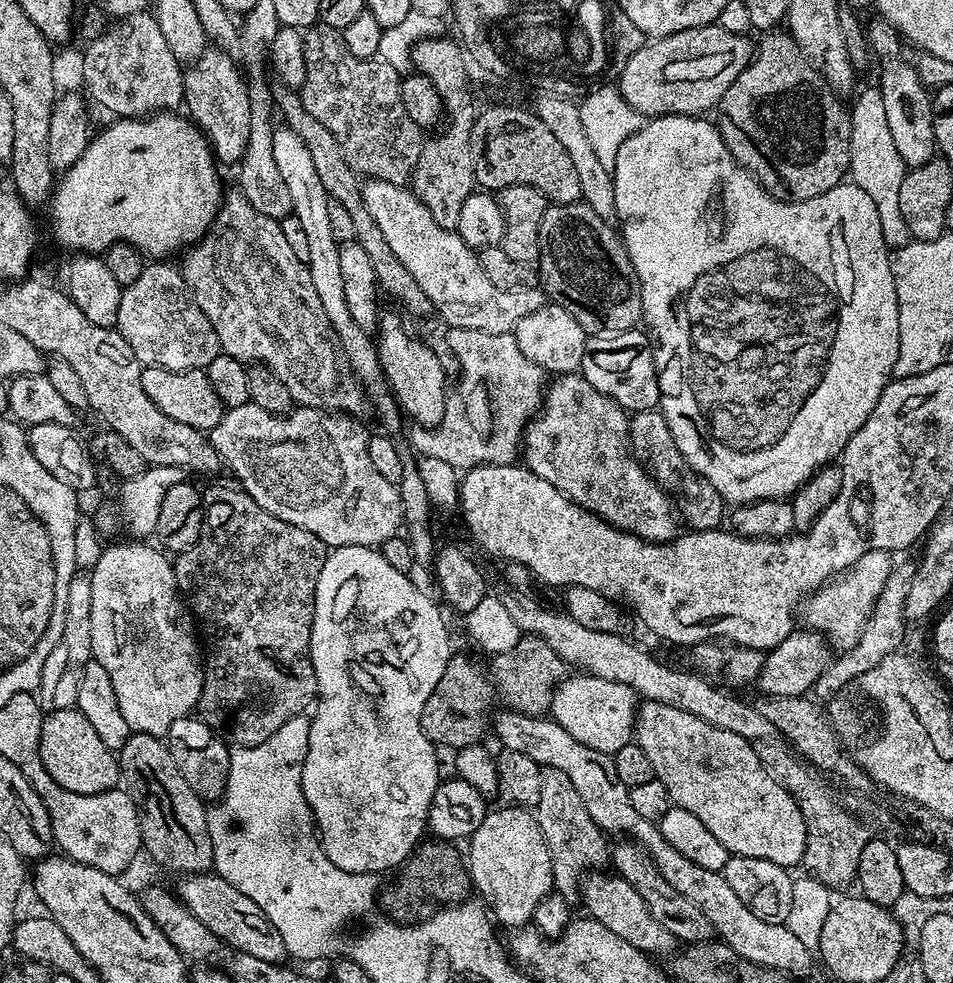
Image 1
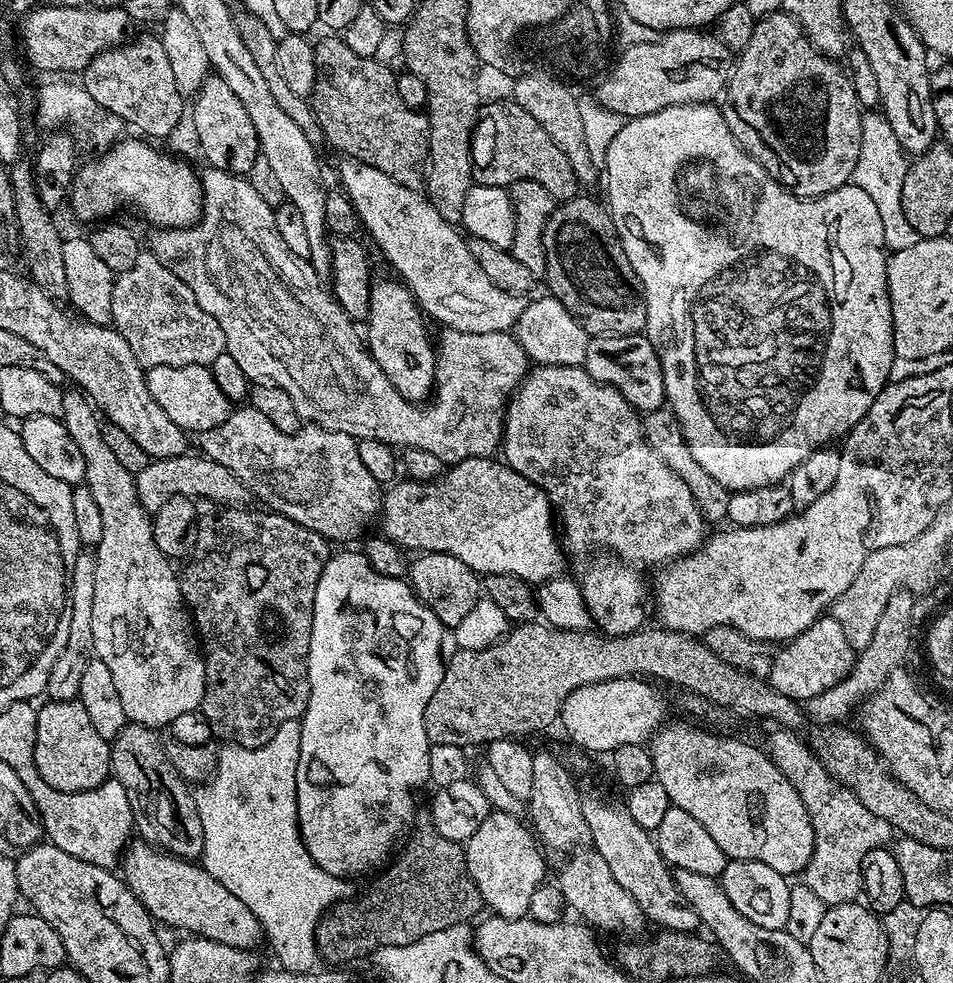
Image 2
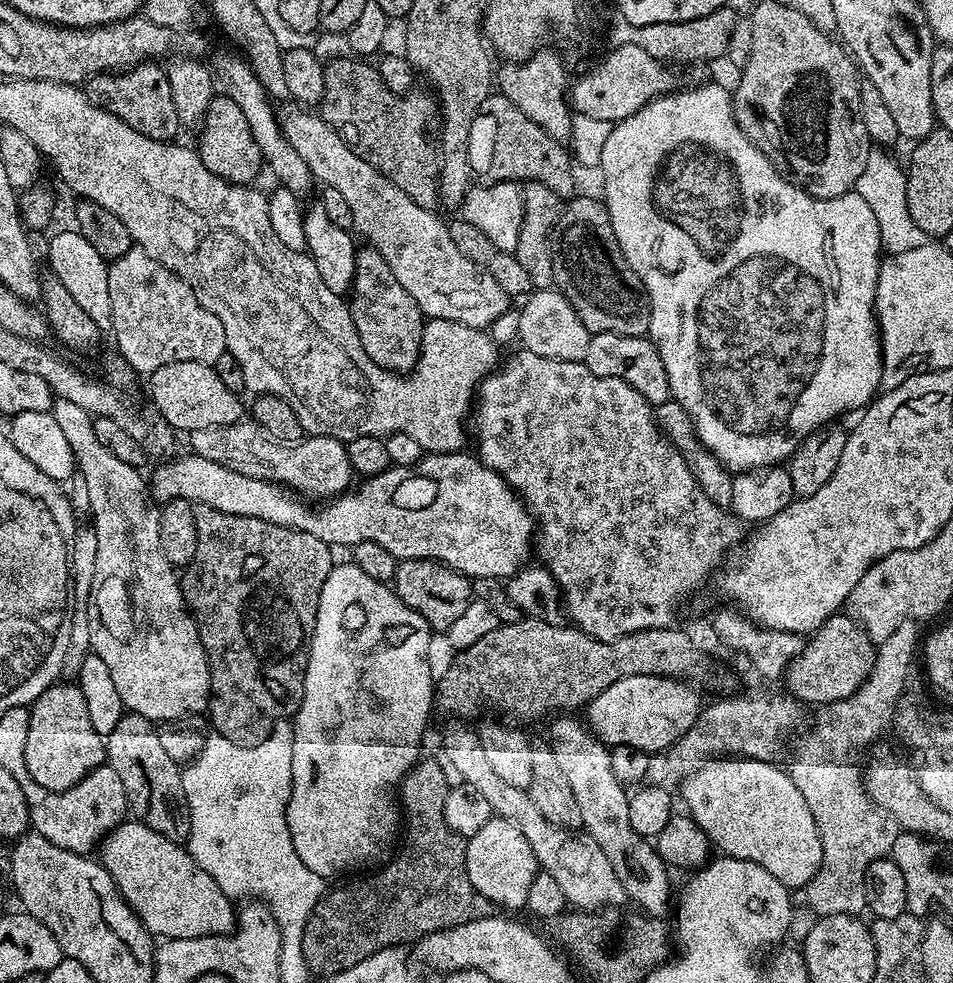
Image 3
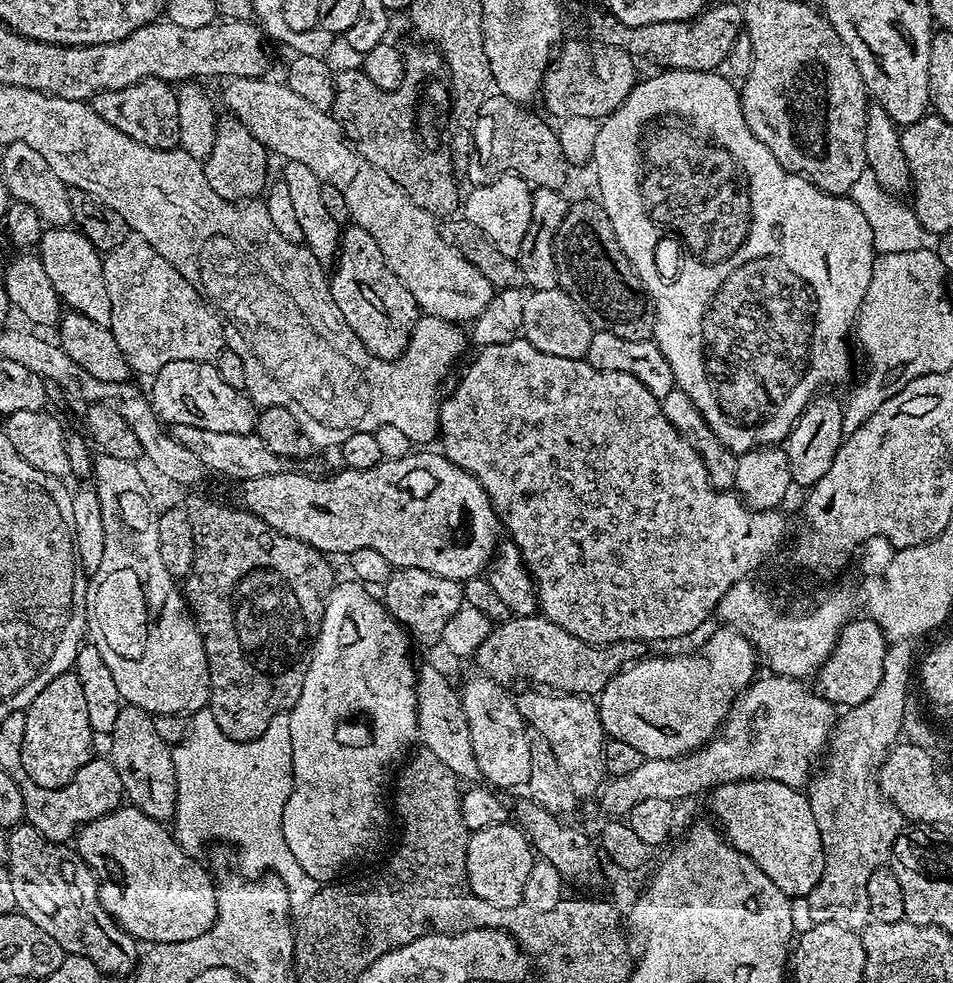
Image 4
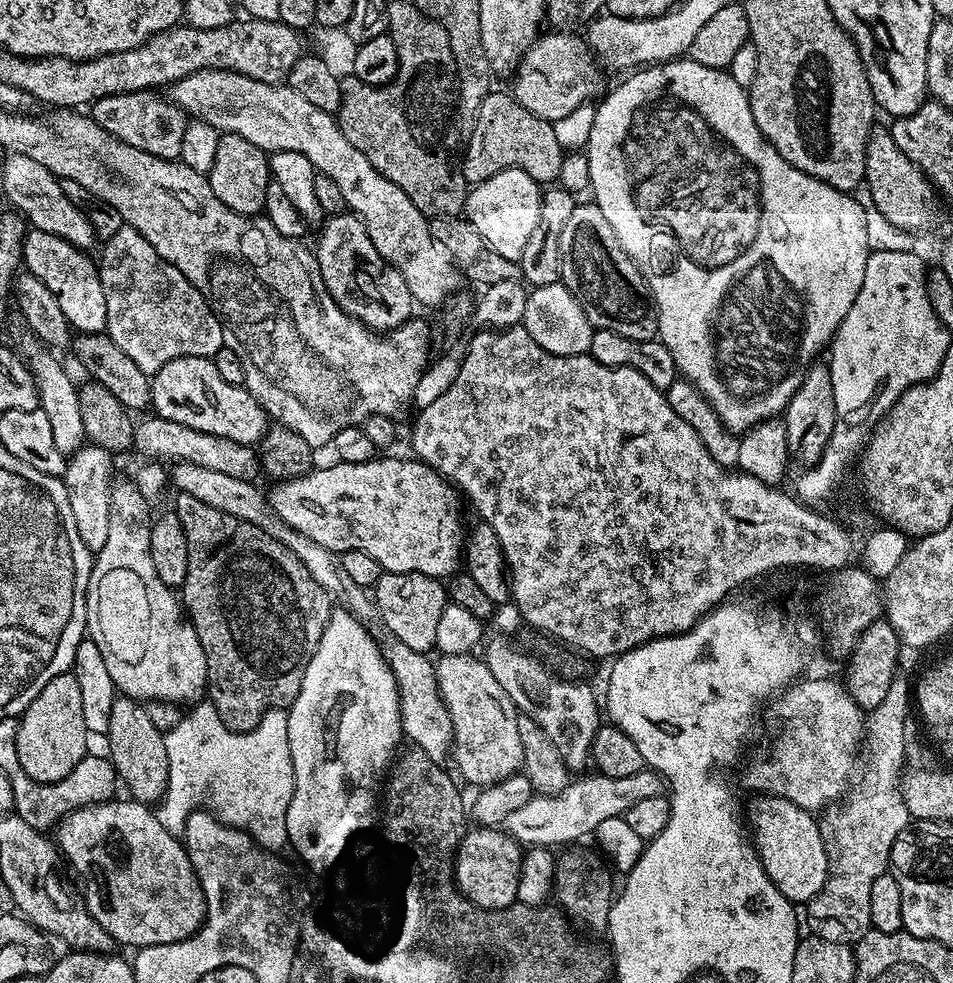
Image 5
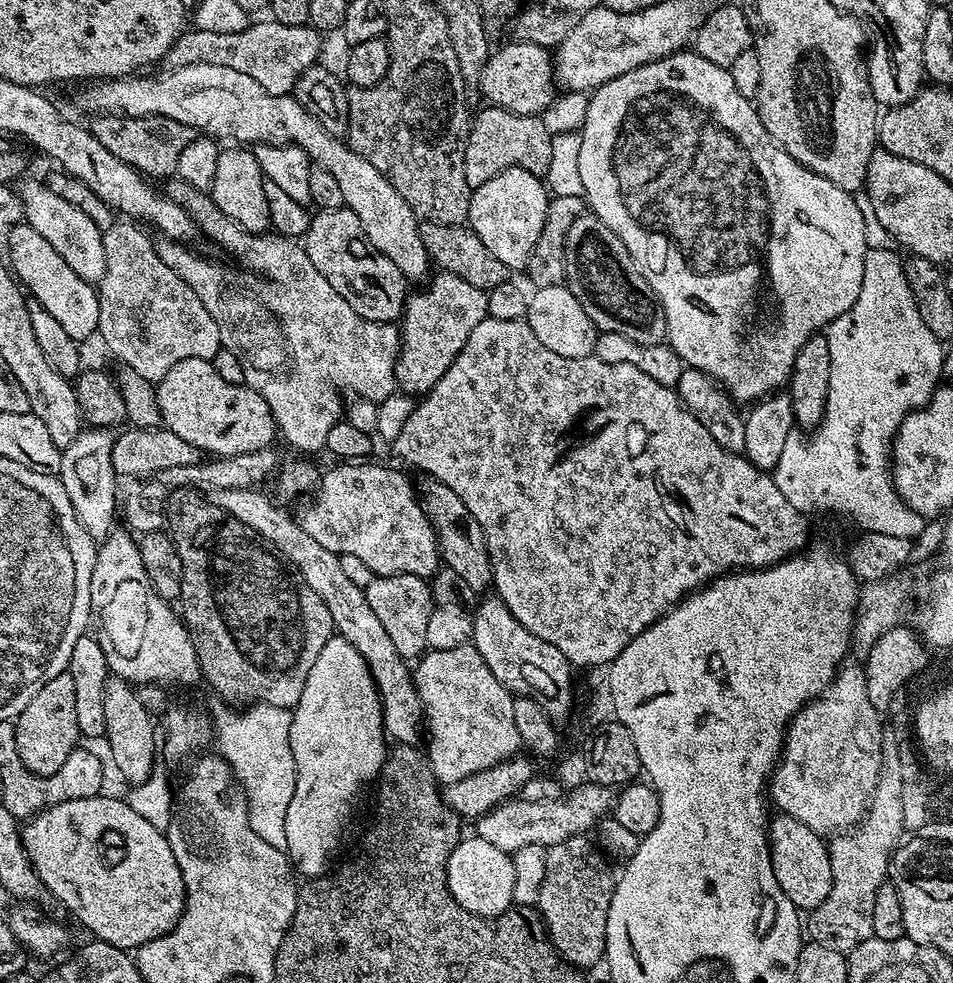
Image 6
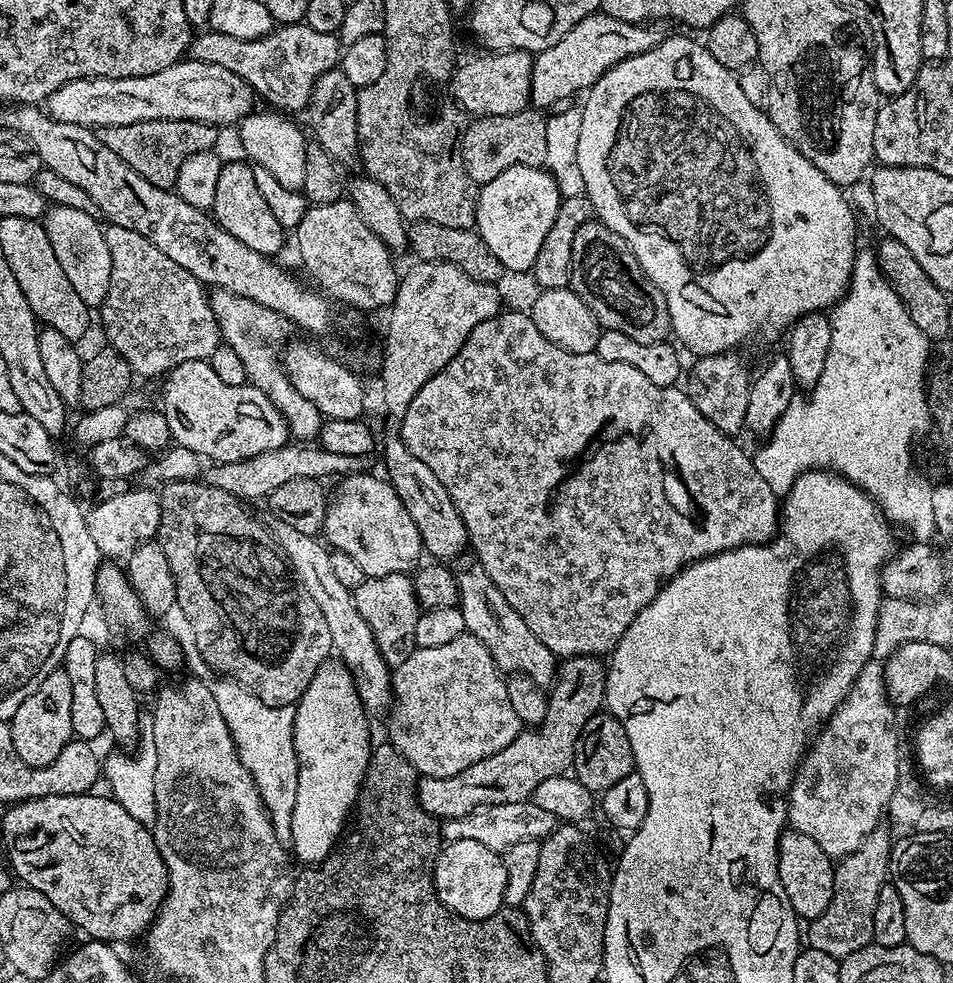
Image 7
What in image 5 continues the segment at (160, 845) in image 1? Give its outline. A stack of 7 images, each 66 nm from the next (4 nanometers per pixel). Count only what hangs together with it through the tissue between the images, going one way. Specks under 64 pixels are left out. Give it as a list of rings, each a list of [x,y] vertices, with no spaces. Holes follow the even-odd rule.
[[[117,695],[116,701],[110,706],[110,726],[106,733],[108,739],[107,755],[112,761],[112,767],[116,769],[119,783],[128,787],[127,795],[133,800],[139,800],[141,804],[155,805],[155,800],[169,791],[168,787],[168,759],[166,758],[166,746],[164,745],[164,732],[158,726],[150,722],[146,714],[144,704],[138,700],[131,700],[129,696]]]

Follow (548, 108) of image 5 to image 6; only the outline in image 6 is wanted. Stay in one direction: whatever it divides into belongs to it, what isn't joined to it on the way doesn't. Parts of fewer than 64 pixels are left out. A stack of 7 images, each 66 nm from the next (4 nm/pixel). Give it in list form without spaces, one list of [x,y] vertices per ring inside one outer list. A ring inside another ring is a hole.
[[[513,41],[489,55],[480,75],[479,91],[493,107],[508,109],[523,116],[541,115],[556,99],[553,53],[538,43]]]

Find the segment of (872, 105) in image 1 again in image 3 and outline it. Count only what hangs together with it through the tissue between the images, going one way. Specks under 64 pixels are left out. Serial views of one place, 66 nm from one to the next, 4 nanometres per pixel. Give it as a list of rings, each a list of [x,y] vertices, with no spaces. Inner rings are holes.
[[[869,151],[866,158],[866,170],[862,170],[862,178],[858,178],[854,191],[866,198],[870,210],[874,210],[874,218],[878,218],[878,234],[880,246],[888,254],[906,254],[906,250],[918,250],[918,246],[930,243],[930,237],[910,218],[910,206],[906,206],[905,169],[896,160],[887,156],[887,151]]]

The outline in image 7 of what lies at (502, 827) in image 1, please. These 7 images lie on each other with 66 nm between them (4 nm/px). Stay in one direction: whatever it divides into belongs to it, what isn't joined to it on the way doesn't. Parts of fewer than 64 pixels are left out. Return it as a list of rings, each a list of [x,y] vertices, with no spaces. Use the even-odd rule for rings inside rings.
[[[456,840],[445,843],[434,865],[436,893],[451,912],[462,918],[484,920],[501,911],[506,890],[506,866],[501,853],[488,849],[480,842]]]

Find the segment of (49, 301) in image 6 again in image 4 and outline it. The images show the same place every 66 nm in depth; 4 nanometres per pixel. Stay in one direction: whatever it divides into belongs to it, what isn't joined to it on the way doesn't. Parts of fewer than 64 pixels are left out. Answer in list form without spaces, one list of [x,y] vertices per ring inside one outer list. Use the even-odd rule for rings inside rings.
[[[52,226],[40,236],[38,255],[54,290],[71,311],[86,314],[94,322],[110,325],[110,294],[106,294],[106,278],[101,253],[80,231],[72,226]]]

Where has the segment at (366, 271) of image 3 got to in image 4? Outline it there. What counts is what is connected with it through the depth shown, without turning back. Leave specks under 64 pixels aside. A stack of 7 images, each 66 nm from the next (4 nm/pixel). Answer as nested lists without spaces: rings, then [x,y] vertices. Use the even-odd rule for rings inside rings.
[[[352,224],[341,233],[333,270],[330,274],[332,297],[338,310],[342,310],[342,318],[346,318],[346,326],[358,334],[370,354],[383,360],[401,356],[422,313],[414,302],[414,294],[402,286],[368,231]]]

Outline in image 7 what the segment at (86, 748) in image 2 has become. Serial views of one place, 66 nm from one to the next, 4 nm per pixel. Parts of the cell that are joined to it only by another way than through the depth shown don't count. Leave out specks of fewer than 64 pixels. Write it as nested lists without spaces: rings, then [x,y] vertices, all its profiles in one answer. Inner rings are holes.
[[[57,670],[14,710],[12,719],[12,737],[14,738],[14,750],[18,750],[18,758],[26,762],[26,766],[41,768],[50,766],[58,754],[74,738],[70,726],[70,678],[63,670]]]

